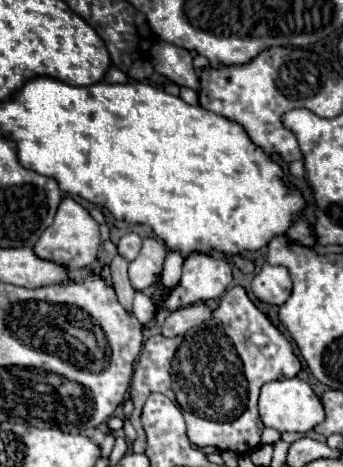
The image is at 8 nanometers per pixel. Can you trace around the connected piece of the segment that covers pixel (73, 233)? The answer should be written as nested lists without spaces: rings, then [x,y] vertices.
[[[64,197],[62,199],[62,203],[58,207],[58,213],[54,217],[54,223],[40,235],[40,239],[34,245],[34,253],[38,257],[54,261],[54,263],[62,263],[68,269],[80,269],[80,267],[90,265],[98,257],[98,249],[100,249],[98,223],[72,197]]]

